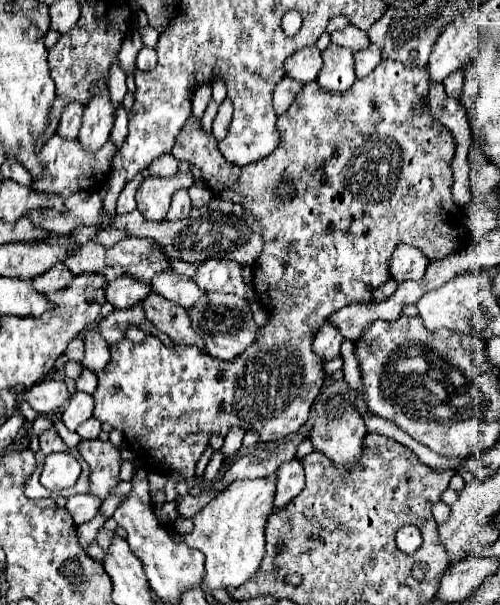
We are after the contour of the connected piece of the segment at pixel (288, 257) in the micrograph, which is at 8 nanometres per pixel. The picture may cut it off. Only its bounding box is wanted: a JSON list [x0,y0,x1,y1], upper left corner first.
[92,60,466,480]

